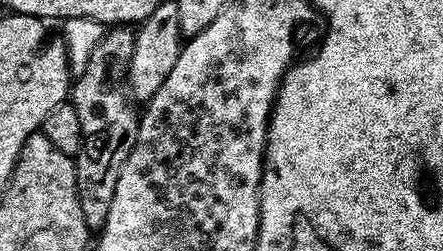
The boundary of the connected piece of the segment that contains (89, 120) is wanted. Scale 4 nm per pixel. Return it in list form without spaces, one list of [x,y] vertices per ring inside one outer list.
[[[115,25],[107,28],[102,34],[100,43],[96,43],[96,51],[88,59],[84,71],[77,74],[72,85],[72,103],[76,107],[76,115],[80,115],[80,131],[82,132],[82,149],[74,158],[76,167],[76,187],[80,195],[80,211],[84,211],[84,223],[92,231],[101,230],[108,219],[108,211],[112,208],[112,195],[116,195],[116,179],[120,179],[120,171],[136,143],[139,114],[134,113],[135,106],[128,92],[126,70],[130,68],[132,47],[134,46],[133,28]]]

